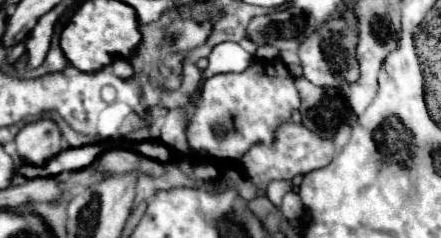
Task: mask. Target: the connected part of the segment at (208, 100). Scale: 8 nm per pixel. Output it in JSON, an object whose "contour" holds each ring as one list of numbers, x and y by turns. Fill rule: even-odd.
{"contour":[[254,61,244,73,220,73,204,81,202,99,190,117,188,141,192,149,204,149,216,159,236,159,254,143,274,141,278,123,290,119,290,113,300,107,300,97,294,79,280,61,280,67,268,67,268,61]]}

